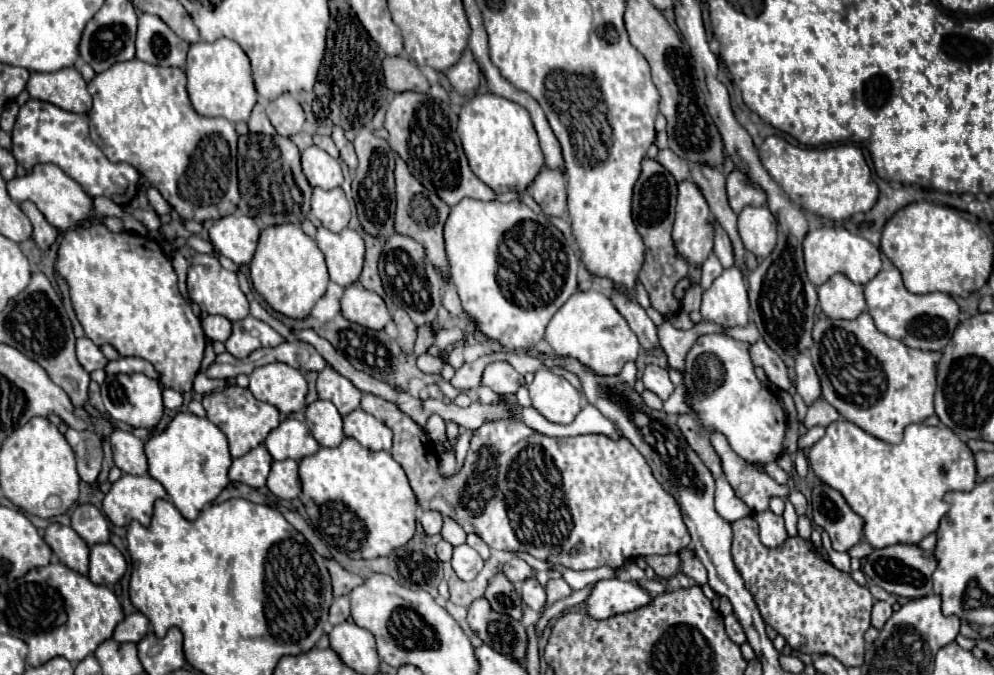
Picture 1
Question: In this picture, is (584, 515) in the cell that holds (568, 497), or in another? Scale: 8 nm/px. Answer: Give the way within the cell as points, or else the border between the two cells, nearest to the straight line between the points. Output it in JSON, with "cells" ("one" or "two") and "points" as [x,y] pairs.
{"cells":"one","points":[[584,507]]}

